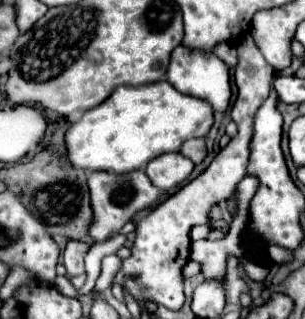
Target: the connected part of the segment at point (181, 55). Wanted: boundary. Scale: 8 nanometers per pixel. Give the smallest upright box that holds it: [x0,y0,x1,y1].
[167,47,231,113]

